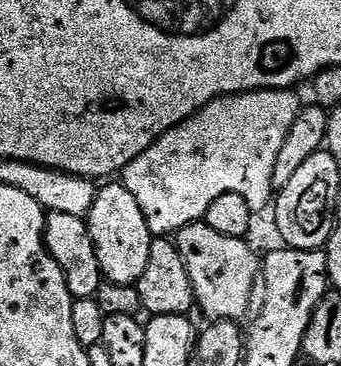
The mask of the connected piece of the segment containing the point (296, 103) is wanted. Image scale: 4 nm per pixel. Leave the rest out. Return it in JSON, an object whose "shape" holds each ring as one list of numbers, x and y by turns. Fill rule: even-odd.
{"shape":[[292,89,250,90,247,94,216,98,159,136,147,152,131,160,123,171,123,185,131,196,135,196,139,208,143,208,149,231,154,236,176,236,180,230,187,228,187,224,202,221,213,201,227,192,243,196,254,212,261,212,268,206,270,209,275,198,275,160,279,160,283,140,287,140,287,132,291,132,291,124,295,124,295,116,299,116,303,105,302,99,297,99,293,93]]}

